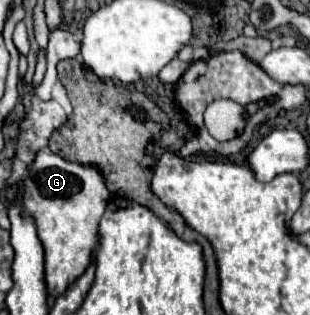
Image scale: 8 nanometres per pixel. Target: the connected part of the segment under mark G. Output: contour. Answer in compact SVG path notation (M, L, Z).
M40 149L30 165L28 177L24 179L24 191L20 199L22 217L34 217L38 237L44 245L46 253L46 287L52 297L62 295L70 283L74 283L90 265L94 249L98 245L98 219L102 217L110 193L102 183L102 175L94 171L94 167L78 167L78 163L70 163L60 155L54 155L50 149Z

